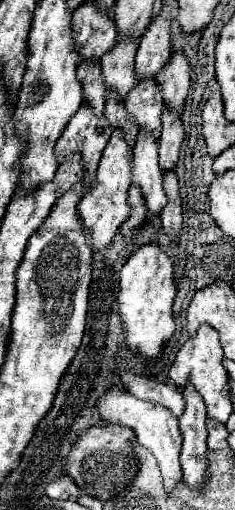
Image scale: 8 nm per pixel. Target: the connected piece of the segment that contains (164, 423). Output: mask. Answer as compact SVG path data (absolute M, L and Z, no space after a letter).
M112 387L110 391L106 391L106 397L102 397L96 405L98 413L102 415L104 423L116 423L122 427L130 427L136 433L136 441L146 447L148 451L152 451L152 455L158 461L158 467L162 471L164 477L164 487L166 491L174 491L174 487L180 483L182 479L182 467L178 461L178 453L182 449L182 433L178 429L178 419L170 413L170 409L152 403L152 401L142 401L136 399L132 393L122 391L118 387Z

